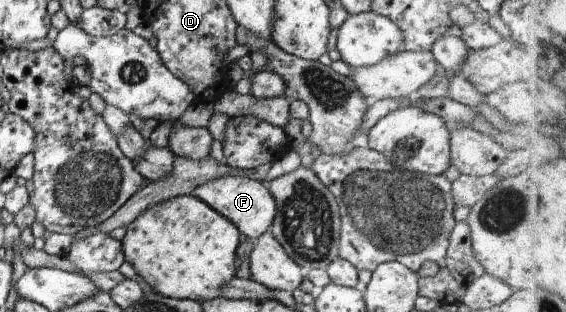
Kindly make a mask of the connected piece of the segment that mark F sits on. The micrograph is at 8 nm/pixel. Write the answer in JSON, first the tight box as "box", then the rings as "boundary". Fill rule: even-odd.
{"box":[192,176,276,240],"boundary":[[[225,176],[212,179],[200,184],[192,194],[225,216],[250,240],[264,234],[274,222],[274,214],[276,214],[274,197],[265,182],[257,181],[254,178]]]}

